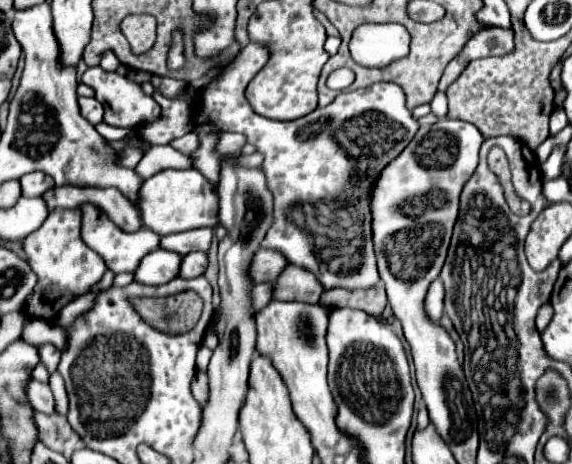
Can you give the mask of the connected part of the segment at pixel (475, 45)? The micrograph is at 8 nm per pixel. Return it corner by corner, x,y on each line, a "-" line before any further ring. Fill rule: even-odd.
488,27
486,31
476,33
470,41
466,43
462,51
448,63
438,89
446,91
448,85
462,73
462,69
482,57
492,57
492,55
506,55
514,49
514,33
510,29
502,27

